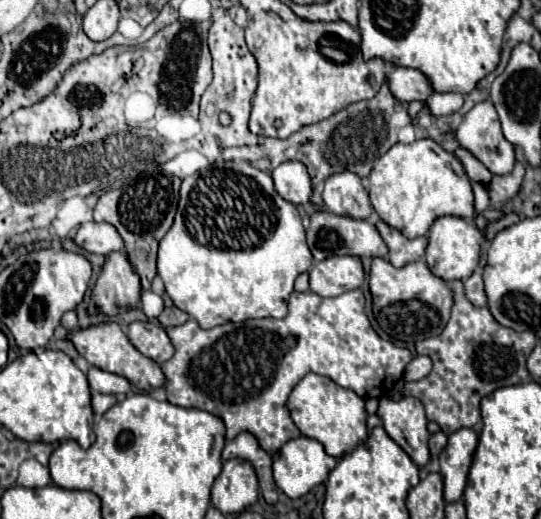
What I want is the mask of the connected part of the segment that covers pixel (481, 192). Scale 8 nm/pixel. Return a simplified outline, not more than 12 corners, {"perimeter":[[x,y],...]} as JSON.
{"perimeter":[[472,183],[476,215],[488,207],[488,191],[482,183]]}

